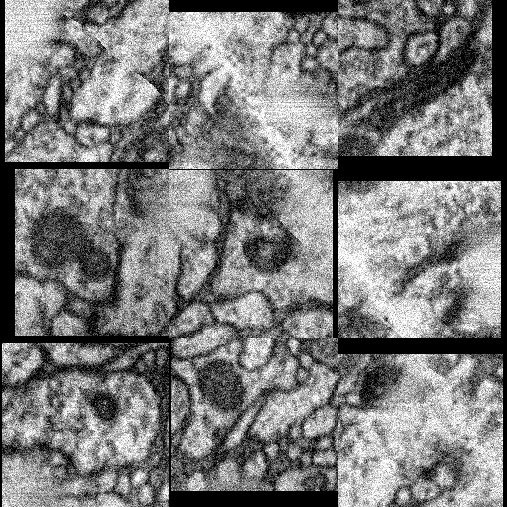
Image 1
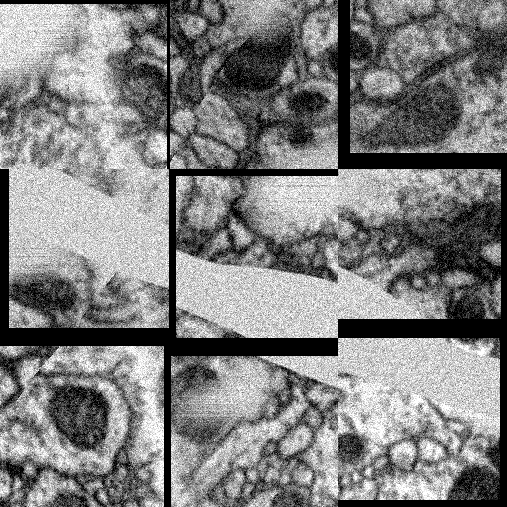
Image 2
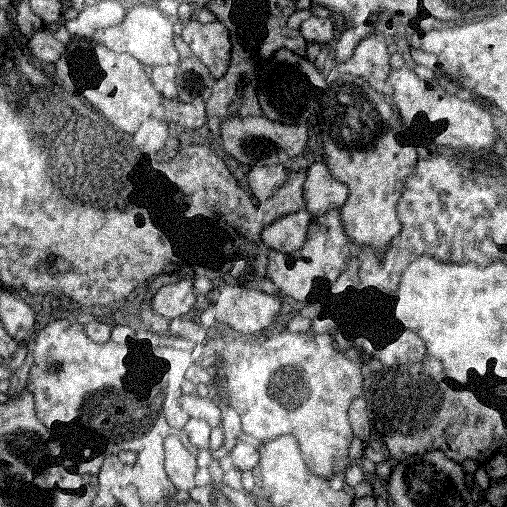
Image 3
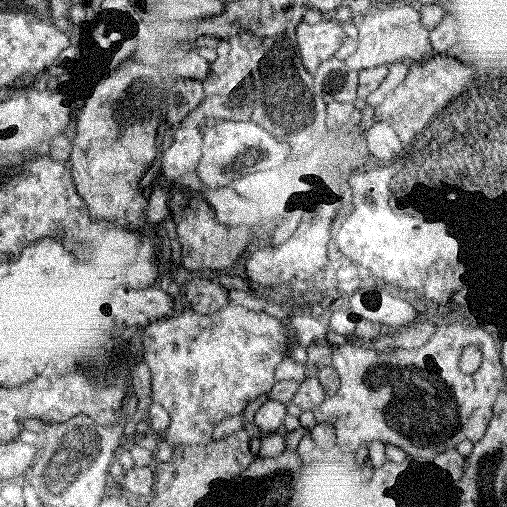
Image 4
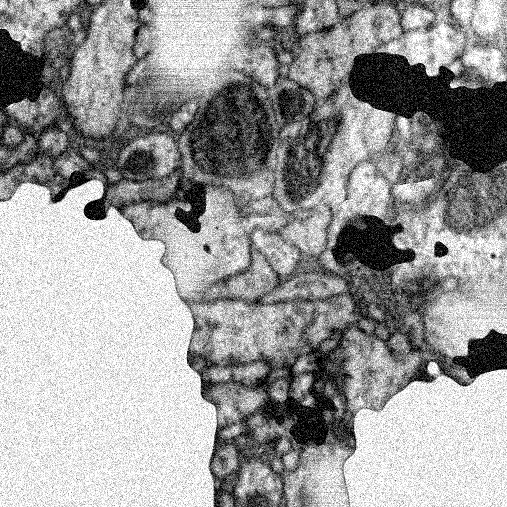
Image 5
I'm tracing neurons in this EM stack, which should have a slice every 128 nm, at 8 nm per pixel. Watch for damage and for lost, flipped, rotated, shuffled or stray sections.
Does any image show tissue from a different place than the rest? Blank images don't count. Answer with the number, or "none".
none

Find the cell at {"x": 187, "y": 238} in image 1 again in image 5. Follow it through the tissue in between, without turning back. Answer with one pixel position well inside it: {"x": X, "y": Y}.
{"x": 249, "y": 285}

